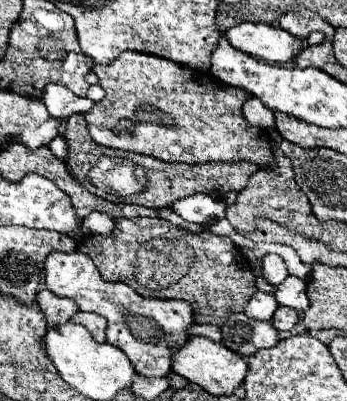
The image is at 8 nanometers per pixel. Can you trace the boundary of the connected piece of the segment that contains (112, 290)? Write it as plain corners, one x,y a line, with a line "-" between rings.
52,253
46,259
46,287
58,297
74,299
80,311
94,311
108,319
108,343
120,347
134,369
144,377
166,377
176,349
188,341
188,327
194,323
192,307
186,301
146,299
124,283
108,283
100,277
92,259
84,253

